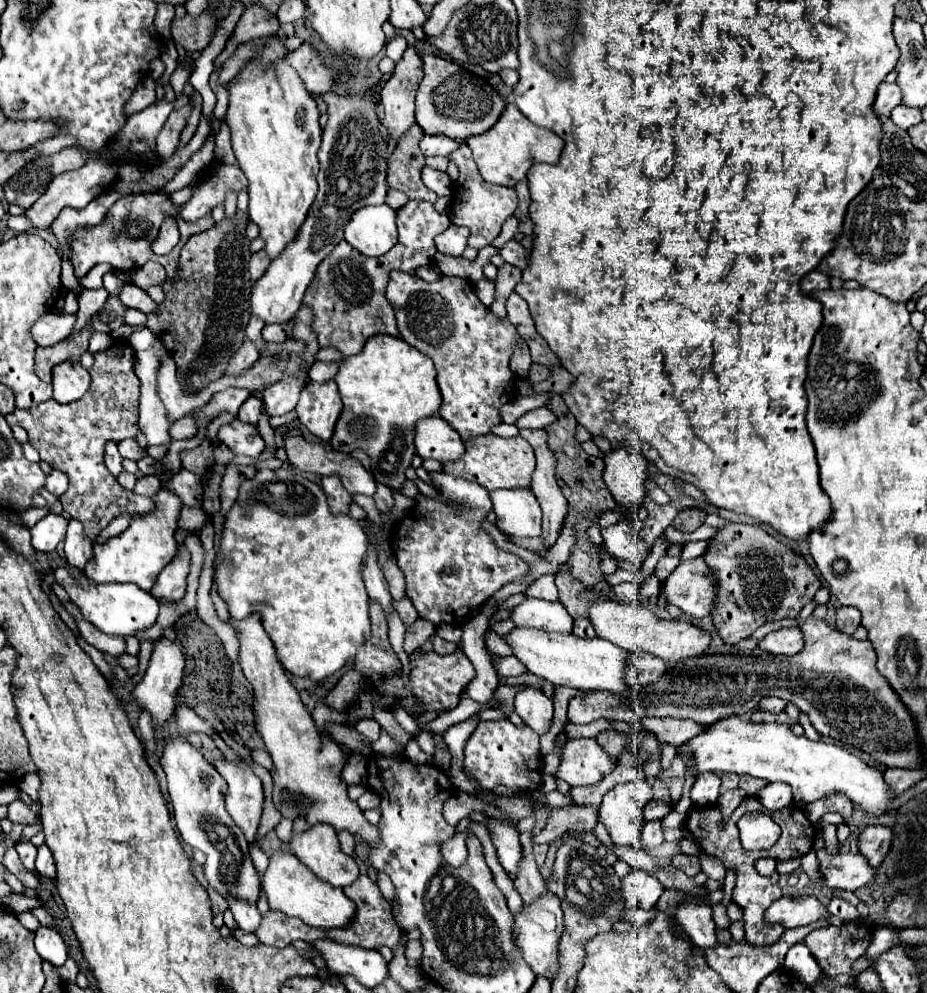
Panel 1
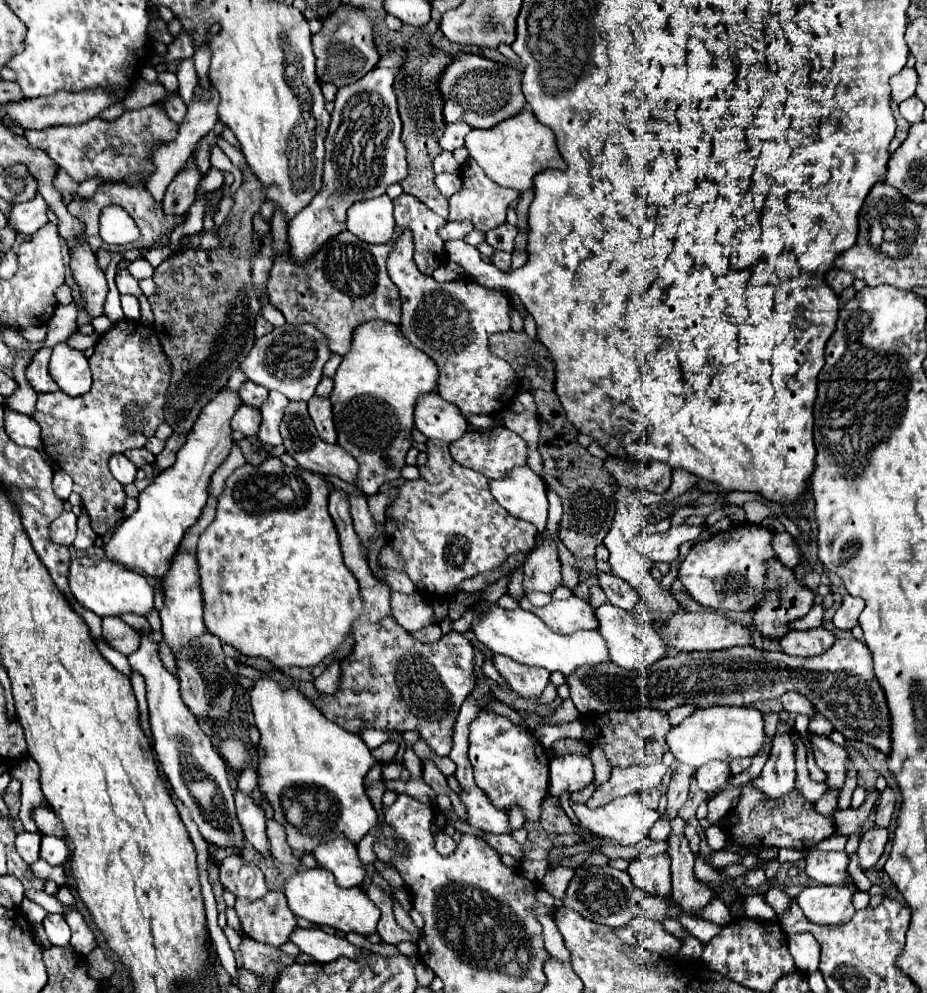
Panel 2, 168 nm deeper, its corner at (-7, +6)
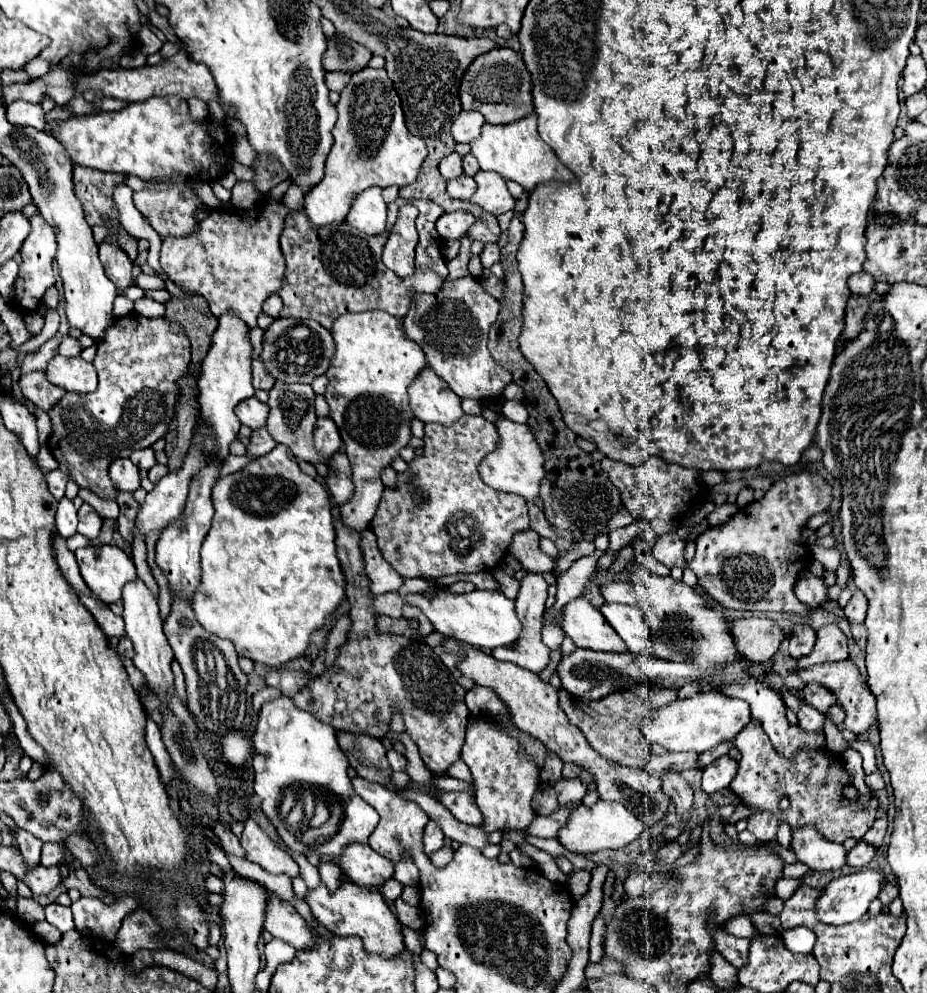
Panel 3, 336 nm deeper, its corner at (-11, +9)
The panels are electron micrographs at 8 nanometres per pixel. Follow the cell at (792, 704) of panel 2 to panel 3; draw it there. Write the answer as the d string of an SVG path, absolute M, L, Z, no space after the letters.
M808 685L802 689L802 701L812 705L814 709L818 709L820 713L826 713L826 709L836 703L836 697L832 697L832 693L828 693L828 689L824 689L820 685L818 687Z

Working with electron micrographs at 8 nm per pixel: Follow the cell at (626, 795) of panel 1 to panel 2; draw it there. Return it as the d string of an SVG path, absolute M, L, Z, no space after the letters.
M628 794L628 796L620 796L600 808L586 808L586 804L572 804L572 810L576 812L578 816L578 822L584 830L588 830L590 834L596 834L596 836L602 836L602 838L608 838L612 840L614 844L620 844L620 846L632 846L632 844L638 844L644 836L648 836L652 824L660 818L660 814L656 810L650 810L642 798L638 794Z

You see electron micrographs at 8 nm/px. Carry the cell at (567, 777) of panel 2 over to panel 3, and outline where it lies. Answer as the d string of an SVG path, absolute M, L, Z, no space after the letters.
M560 777L554 785L556 793L558 793L558 801L560 805L570 805L570 803L576 803L576 801L582 801L582 797L586 795L588 791L588 785L578 779L578 777L572 777L572 779L566 779L566 777Z

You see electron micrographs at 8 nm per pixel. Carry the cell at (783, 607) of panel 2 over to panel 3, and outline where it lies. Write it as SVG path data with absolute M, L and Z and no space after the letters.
M796 623L794 629L788 633L788 643L790 643L790 655L792 657L802 657L804 653L812 651L812 645L816 641L816 631L810 627L810 623Z

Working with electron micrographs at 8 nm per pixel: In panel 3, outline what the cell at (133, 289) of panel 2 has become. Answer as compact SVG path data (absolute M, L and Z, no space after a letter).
M100 243L100 261L106 269L106 275L114 281L118 289L134 285L132 281L132 261L128 255L114 243Z

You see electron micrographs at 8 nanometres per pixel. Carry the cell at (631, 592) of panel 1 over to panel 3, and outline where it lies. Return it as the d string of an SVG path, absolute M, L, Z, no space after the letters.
M610 581L602 587L602 595L608 603L622 603L622 605L636 605L634 587L628 581Z

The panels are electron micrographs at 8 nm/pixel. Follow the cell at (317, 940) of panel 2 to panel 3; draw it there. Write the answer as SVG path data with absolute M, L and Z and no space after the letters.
M274 897L268 901L268 907L270 911L266 913L264 927L276 939L282 939L296 949L310 949L318 945L318 935L310 931L308 923L296 913L290 903Z

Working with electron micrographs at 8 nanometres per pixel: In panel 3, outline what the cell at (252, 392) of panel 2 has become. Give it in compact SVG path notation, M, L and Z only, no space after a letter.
M256 359L256 361L252 363L252 375L254 375L254 379L252 379L254 389L270 391L270 389L274 387L274 379L272 379L272 377L268 377L268 371L264 369L264 365L262 365L262 361L260 361L260 359Z

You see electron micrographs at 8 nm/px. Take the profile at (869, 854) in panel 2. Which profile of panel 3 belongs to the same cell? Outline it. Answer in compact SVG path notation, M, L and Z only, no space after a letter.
M860 839L856 843L856 847L848 853L846 863L850 867L854 867L854 869L864 869L876 857L876 853L878 853L878 847L876 845L866 845L866 841Z

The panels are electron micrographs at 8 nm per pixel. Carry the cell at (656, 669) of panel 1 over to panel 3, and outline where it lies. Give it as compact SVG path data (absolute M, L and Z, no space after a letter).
M604 603L600 607L600 613L614 627L614 631L622 637L628 653L644 655L648 651L648 643L650 643L648 625L646 625L644 613L638 607Z

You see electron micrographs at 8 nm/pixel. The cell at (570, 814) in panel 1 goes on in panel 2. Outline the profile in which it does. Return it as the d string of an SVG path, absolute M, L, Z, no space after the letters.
M664 762L630 766L624 770L614 768L610 780L604 782L586 804L588 804L588 808L598 808L598 806L604 806L618 796L626 796L626 794L644 790L644 788L658 788L668 770L670 770L670 766L666 766Z

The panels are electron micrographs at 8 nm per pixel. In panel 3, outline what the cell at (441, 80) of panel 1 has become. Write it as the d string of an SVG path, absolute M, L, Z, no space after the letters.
M498 47L476 57L472 65L466 69L460 83L462 111L478 111L492 125L512 123L534 111L530 89L532 89L530 73L522 63L522 55L512 49Z

